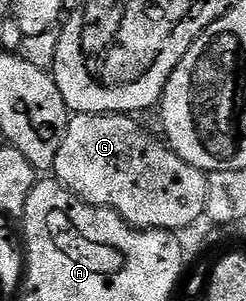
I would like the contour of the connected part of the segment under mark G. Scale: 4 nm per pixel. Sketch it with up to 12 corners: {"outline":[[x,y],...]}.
{"outline":[[73,113],[52,176],[136,229],[206,214],[209,178],[124,113]]}

